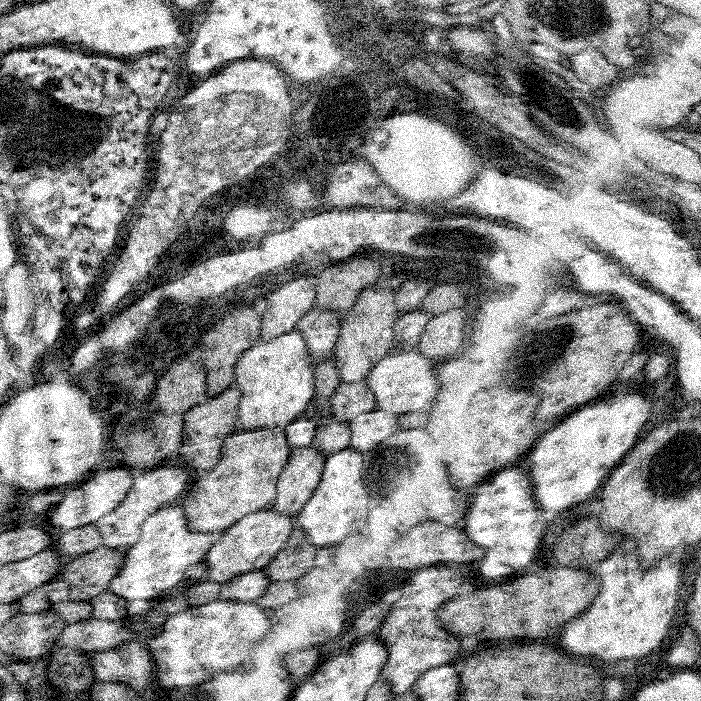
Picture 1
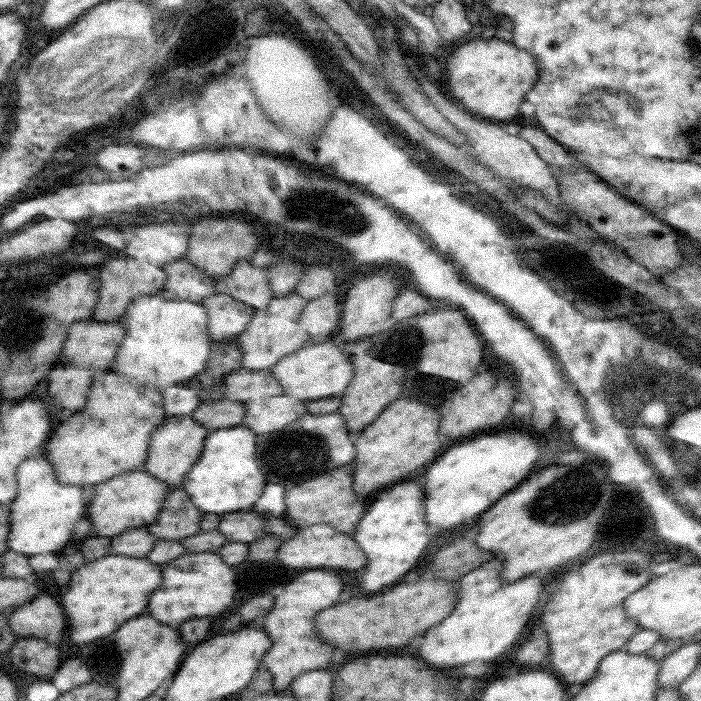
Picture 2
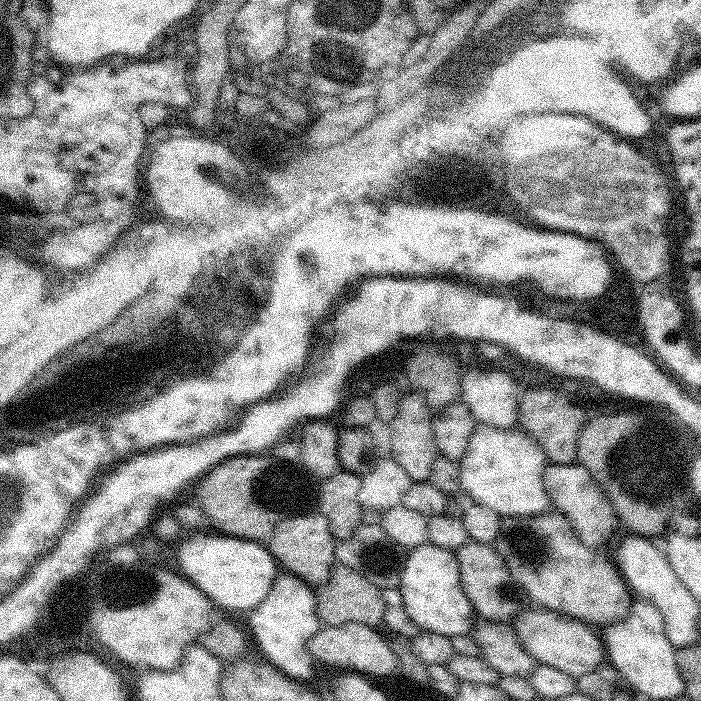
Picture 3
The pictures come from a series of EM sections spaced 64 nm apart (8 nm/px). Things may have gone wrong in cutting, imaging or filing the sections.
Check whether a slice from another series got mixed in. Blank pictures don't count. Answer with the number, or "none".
none

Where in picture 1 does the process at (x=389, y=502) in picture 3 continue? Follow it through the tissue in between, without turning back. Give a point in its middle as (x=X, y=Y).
(x=404, y=382)

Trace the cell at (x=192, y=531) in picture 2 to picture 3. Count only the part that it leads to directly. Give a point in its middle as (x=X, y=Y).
(x=496, y=645)

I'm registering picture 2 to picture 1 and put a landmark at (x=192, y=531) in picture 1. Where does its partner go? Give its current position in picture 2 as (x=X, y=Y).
(x=70, y=480)

